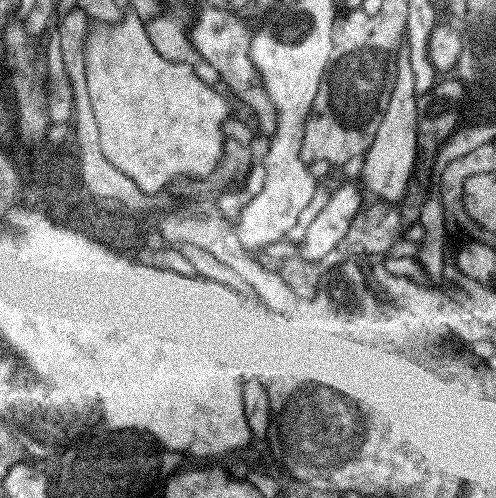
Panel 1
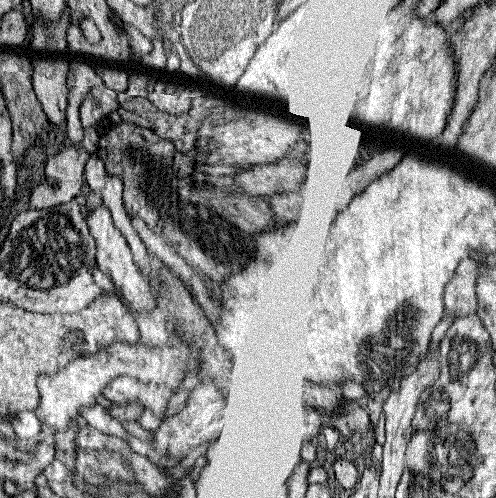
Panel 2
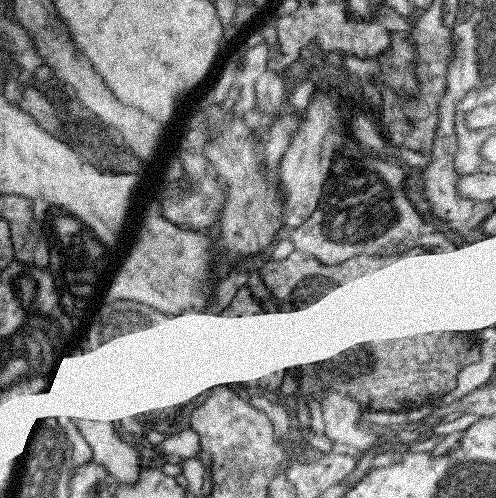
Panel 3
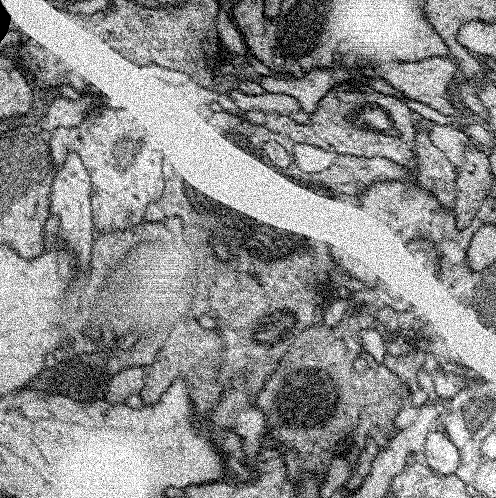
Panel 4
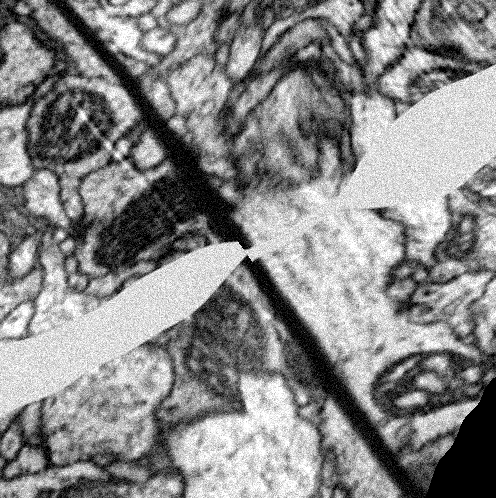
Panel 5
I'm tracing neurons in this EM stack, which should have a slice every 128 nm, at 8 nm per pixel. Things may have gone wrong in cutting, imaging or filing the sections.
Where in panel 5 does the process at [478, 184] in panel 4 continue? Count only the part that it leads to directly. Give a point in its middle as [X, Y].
[160, 41]

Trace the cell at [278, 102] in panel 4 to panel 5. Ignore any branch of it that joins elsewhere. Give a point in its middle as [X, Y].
[98, 402]

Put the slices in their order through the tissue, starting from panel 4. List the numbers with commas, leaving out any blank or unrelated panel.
4, 5, 2, 3, 1

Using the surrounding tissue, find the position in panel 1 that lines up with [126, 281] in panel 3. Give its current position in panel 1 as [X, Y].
[121, 414]

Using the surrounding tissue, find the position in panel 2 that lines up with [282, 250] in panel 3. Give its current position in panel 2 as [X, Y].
[112, 290]

